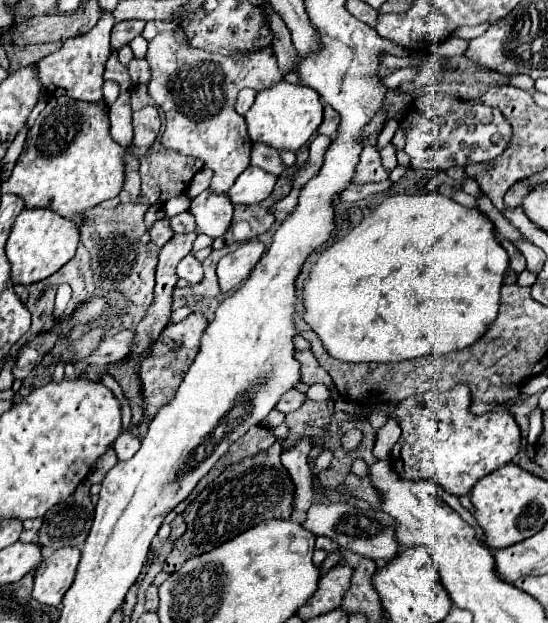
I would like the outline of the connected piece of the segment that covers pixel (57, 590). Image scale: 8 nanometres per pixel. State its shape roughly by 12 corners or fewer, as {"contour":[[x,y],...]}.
{"contour":[[62,547],[40,563],[32,597],[60,605],[80,549]]}

